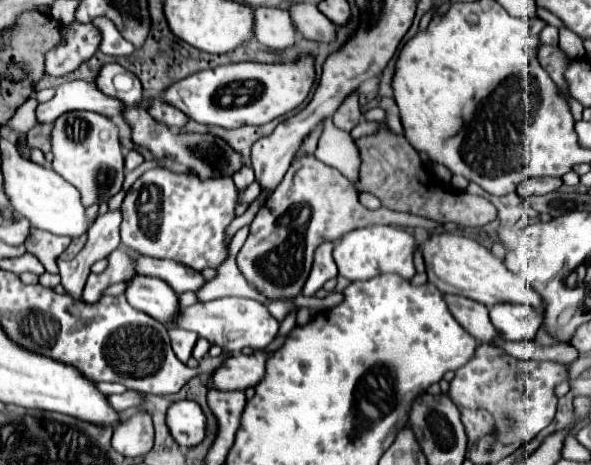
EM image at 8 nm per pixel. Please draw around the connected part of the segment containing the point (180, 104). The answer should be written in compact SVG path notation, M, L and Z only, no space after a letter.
M301 58L293 64L225 64L211 70L195 72L179 82L175 82L167 92L163 92L163 100L171 100L175 108L185 112L189 118L193 118L199 124L207 126L221 126L221 128L239 128L245 124L267 124L303 104L307 98L311 86L315 80L313 70L313 58Z

